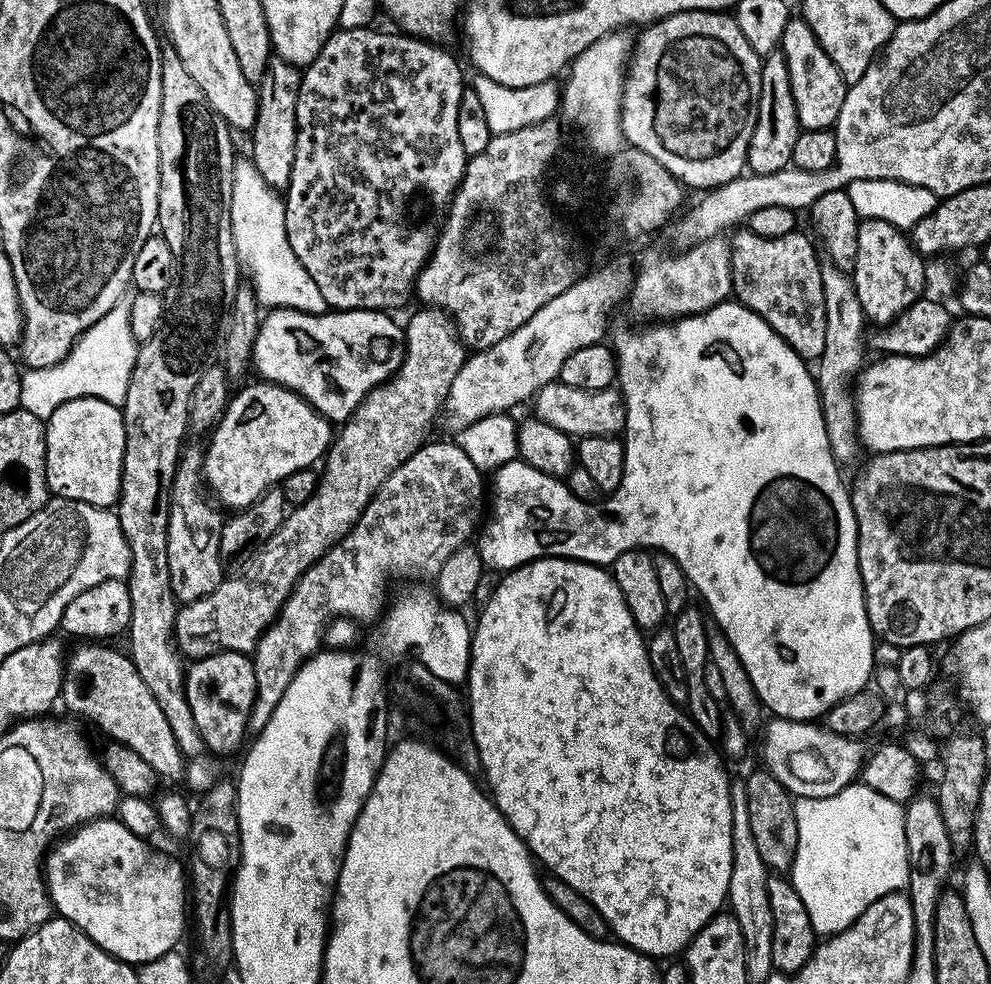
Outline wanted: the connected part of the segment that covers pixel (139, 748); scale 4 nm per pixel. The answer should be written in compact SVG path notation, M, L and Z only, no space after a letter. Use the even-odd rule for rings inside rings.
M84 642L81 648L67 653L64 670L62 704L72 712L93 720L102 731L117 744L124 744L146 766L156 772L157 777L168 780L180 780L184 775L186 757L178 750L170 722L162 714L162 706L150 694L150 686L142 682L134 666L131 655L119 652L116 648L107 648L104 642Z

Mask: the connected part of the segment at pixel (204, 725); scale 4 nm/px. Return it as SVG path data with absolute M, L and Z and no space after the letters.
M219 652L201 660L191 661L187 665L184 677L186 702L190 702L190 714L194 714L194 722L198 722L198 730L204 732L205 741L220 740L224 748L232 744L232 740L240 740L249 735L248 719L256 697L254 682L254 666L251 659L243 652Z

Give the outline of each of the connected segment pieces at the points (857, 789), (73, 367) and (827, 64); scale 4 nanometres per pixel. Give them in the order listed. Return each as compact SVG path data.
M862 782L845 786L830 798L797 799L798 850L790 869L790 879L798 898L810 914L810 926L817 937L835 936L846 930L878 898L908 887L904 854L904 808L890 798L870 790Z
M121 302L116 304L94 326L90 326L76 340L76 345L58 362L49 368L28 368L20 378L20 407L30 414L34 414L39 420L47 422L54 410L74 398L98 398L102 402L120 406L126 401L126 386L130 386L130 374L134 370L136 361L136 349L138 342L130 330L130 310L128 304Z
M790 18L786 22L786 30L782 33L780 53L786 58L786 70L790 70L790 94L794 94L794 106L798 112L798 122L803 130L822 130L832 128L836 123L838 114L842 110L842 102L846 102L849 84L845 82L843 74L830 62L830 54L822 50L818 38L814 36L814 30L802 18Z

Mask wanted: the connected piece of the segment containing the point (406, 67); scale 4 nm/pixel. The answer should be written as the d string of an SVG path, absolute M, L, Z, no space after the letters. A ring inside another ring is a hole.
M376 26L367 28L340 28L332 33L331 38L318 50L318 58L303 69L298 90L296 107L296 149L294 166L290 182L283 197L286 214L286 238L290 238L290 250L298 254L298 262L306 266L310 278L314 278L322 298L326 298L328 308L349 312L359 308L373 310L393 310L400 308L414 296L416 279L424 264L436 247L438 224L428 220L435 208L447 209L451 199L456 195L460 179L464 177L466 157L462 142L458 139L458 102L466 87L464 72L460 64L447 51L447 47L427 40L409 36L399 30L379 32Z

